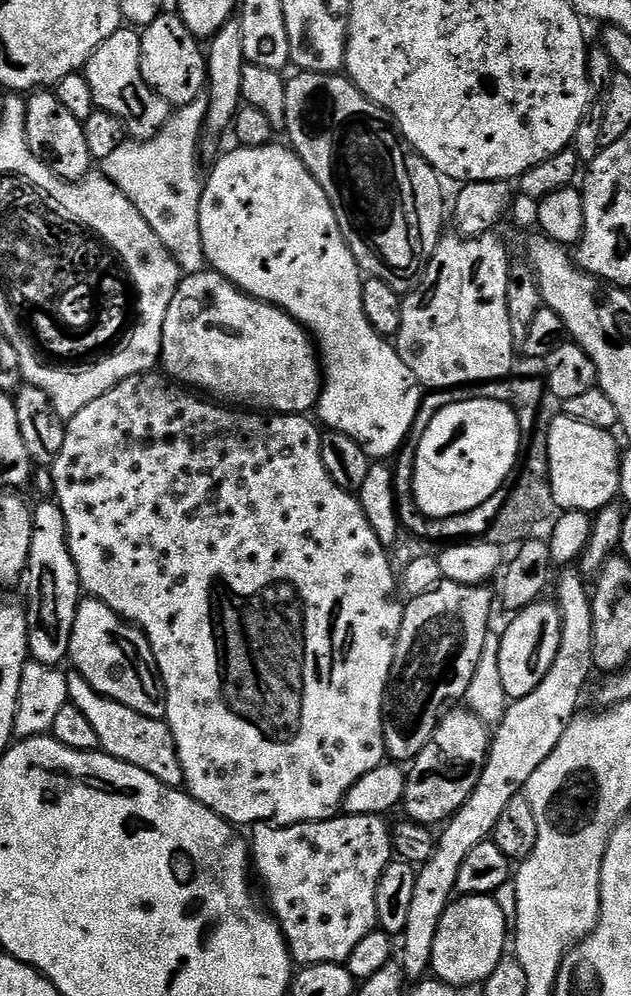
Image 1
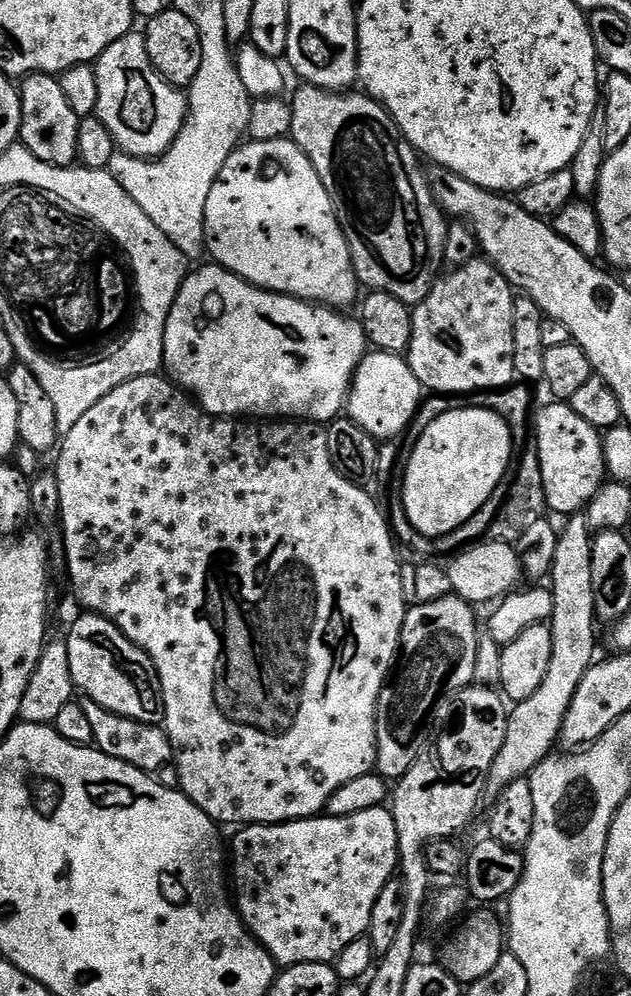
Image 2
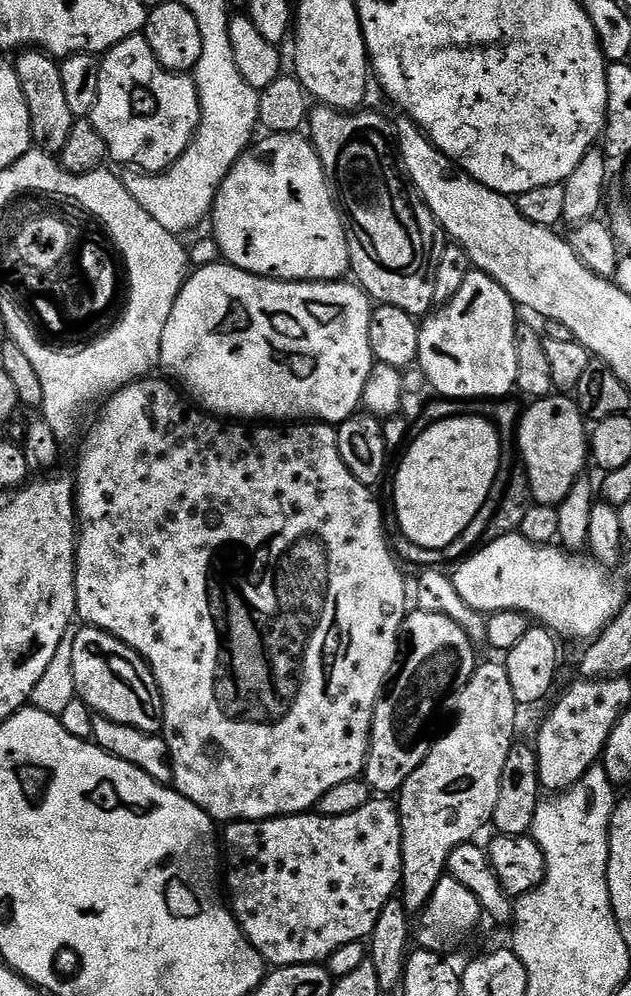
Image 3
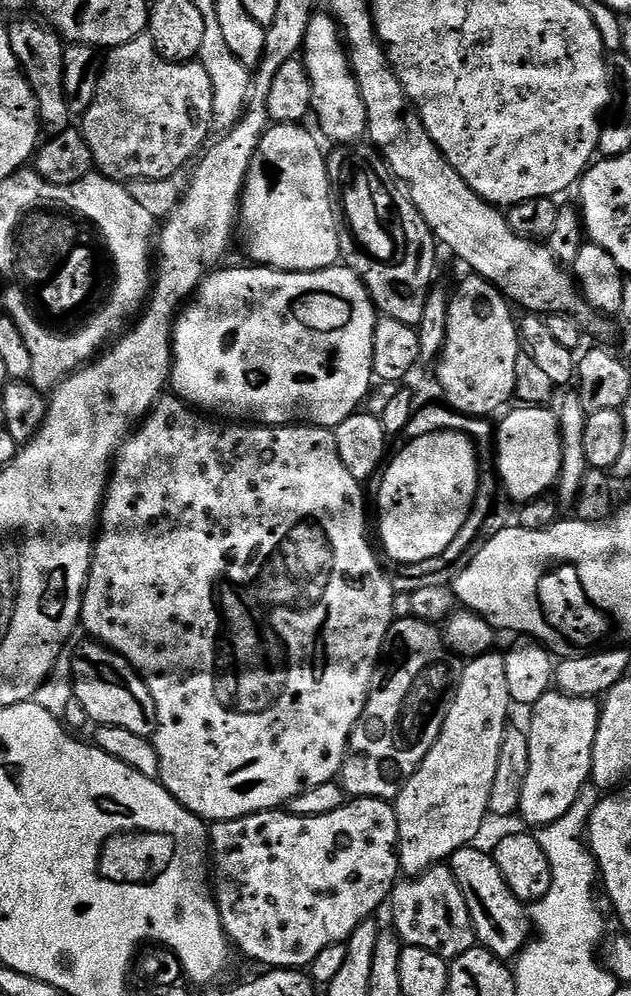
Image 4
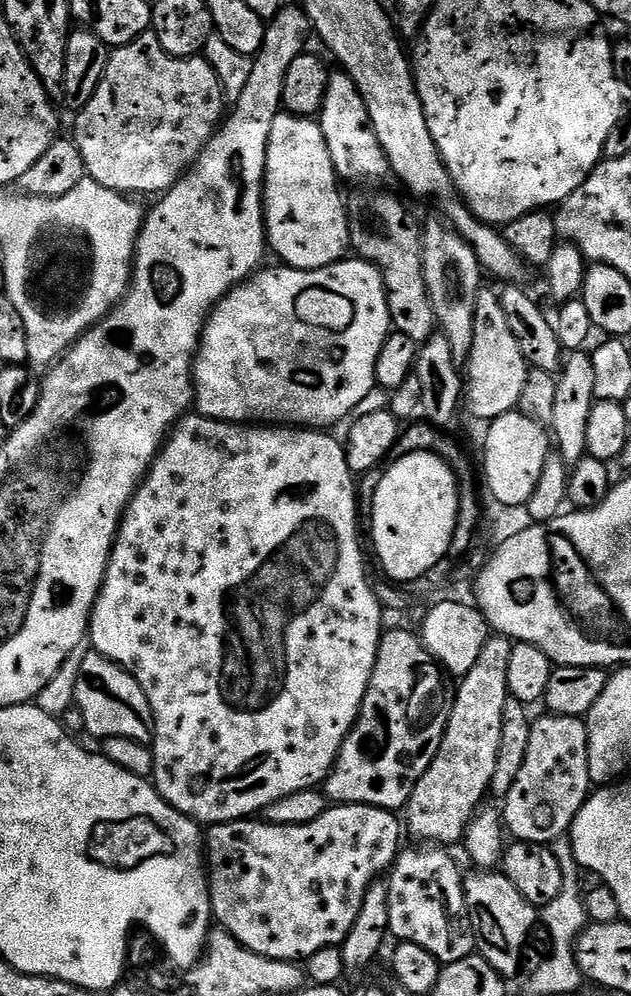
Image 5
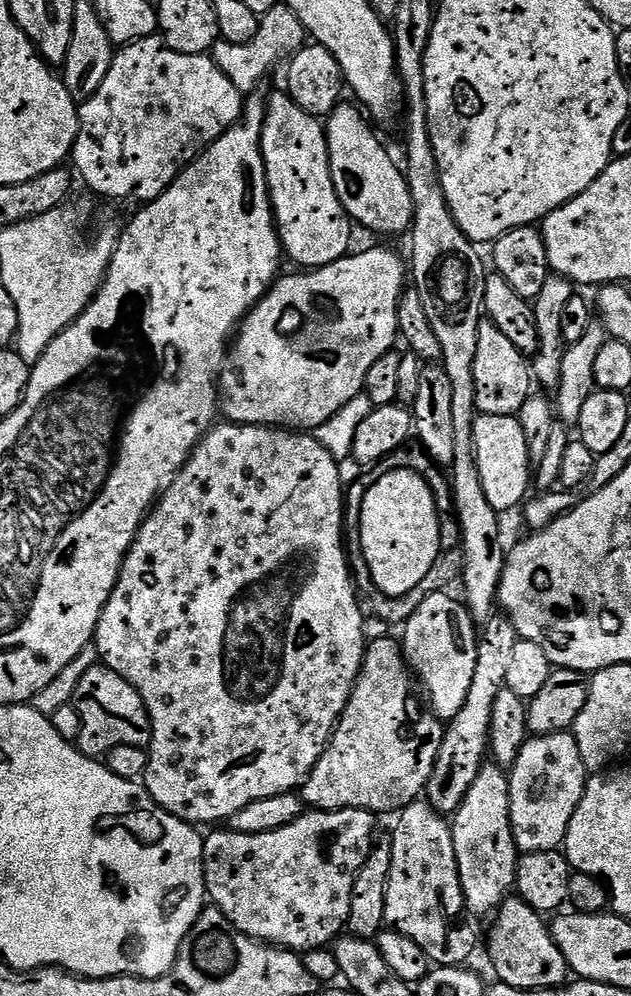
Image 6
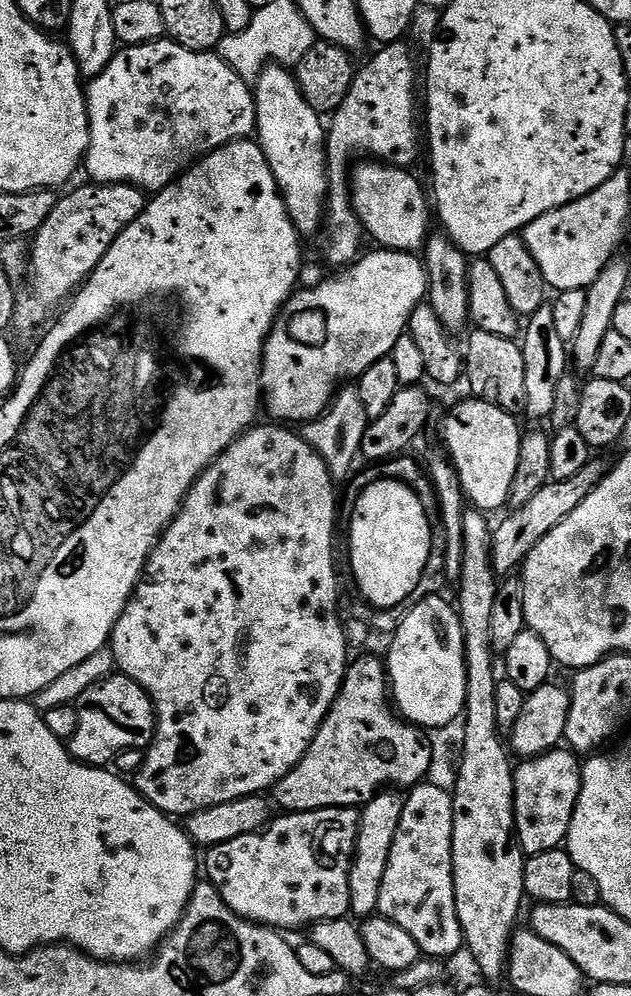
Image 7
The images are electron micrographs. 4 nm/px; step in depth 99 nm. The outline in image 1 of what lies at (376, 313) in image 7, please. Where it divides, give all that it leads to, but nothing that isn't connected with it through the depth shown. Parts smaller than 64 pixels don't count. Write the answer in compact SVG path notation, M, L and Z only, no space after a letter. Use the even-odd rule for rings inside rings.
M211 270L194 272L181 279L170 310L166 310L160 364L163 371L181 385L201 388L196 390L217 401L264 414L308 414L320 400L322 365L308 329L281 308L246 295L225 276Z

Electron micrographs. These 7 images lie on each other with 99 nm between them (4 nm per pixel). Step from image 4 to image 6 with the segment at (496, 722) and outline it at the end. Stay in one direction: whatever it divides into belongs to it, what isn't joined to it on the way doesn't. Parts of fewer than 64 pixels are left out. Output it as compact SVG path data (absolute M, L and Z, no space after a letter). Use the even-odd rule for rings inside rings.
M504 614L493 615L479 633L478 662L474 666L474 682L470 682L470 694L466 694L466 702L462 710L458 710L458 714L447 721L444 741L434 770L428 779L426 799L441 814L456 813L462 798L466 798L466 790L474 786L474 778L478 776L478 770L486 762L490 752L488 735L494 698L498 698L500 691L506 687L504 679L508 672L508 664L512 660L514 646L518 646L520 639L514 622L510 622Z

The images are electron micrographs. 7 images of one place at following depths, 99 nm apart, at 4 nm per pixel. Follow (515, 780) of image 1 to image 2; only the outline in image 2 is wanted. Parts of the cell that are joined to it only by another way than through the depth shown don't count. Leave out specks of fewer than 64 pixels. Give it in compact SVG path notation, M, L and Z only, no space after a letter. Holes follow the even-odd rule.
M584 514L569 516L563 521L563 524L559 529L558 550L554 550L554 566L550 577L550 591L554 598L554 610L550 621L552 629L550 666L546 666L546 678L542 678L542 686L538 686L538 690L534 690L534 694L530 694L530 698L519 701L508 713L506 738L502 738L502 750L498 750L498 758L494 758L488 775L486 792L492 798L499 796L502 790L506 790L506 786L510 786L510 782L525 779L550 755L555 749L552 747L557 747L562 722L566 718L566 710L570 710L570 698L574 698L574 690L578 690L578 682L582 682L582 674L586 674L586 670L590 670L590 666L597 659L596 624L598 625L598 617L594 606L594 570L592 569L594 533L588 527L588 518Z

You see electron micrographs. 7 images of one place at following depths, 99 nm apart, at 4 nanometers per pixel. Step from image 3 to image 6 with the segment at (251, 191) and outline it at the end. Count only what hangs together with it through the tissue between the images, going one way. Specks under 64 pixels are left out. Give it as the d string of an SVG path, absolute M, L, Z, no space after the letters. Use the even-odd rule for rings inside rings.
M280 90L266 100L268 113L264 119L264 129L260 139L260 149L264 155L264 169L268 171L268 193L272 196L272 210L276 217L276 227L280 233L280 247L283 255L301 269L324 268L343 256L349 255L352 244L354 221L344 211L342 202L334 190L334 178L330 174L328 138L326 128L317 117L306 114L287 91Z

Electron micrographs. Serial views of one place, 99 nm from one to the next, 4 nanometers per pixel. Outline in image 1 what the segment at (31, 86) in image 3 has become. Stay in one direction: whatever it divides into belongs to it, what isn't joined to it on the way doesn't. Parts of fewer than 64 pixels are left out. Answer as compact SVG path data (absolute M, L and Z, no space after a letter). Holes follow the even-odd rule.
M36 90L25 99L26 142L30 150L58 178L79 182L93 171L94 161L90 146L86 146L86 134L82 121L74 118L62 102L58 102L55 91Z

